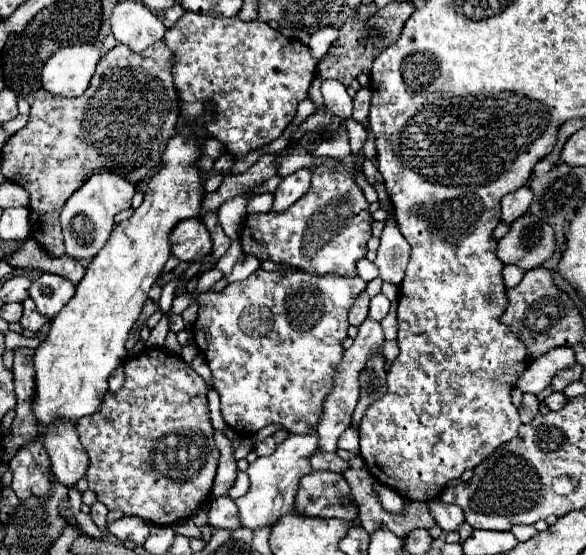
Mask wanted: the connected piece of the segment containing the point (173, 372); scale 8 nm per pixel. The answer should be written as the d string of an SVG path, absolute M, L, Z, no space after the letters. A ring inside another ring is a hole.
M147 347L143 349L137 357L131 357L127 359L127 363L123 365L125 367L125 385L123 389L119 389L117 393L107 393L105 399L103 399L103 407L95 413L95 415L89 415L87 419L81 419L79 425L77 425L77 431L79 431L79 439L81 439L81 445L85 447L85 451L89 453L89 459L91 459L91 467L87 471L87 481L89 481L89 489L97 495L97 499L109 509L119 509L123 511L125 515L137 515L141 519L147 519L151 521L153 525L171 525L179 519L187 519L191 517L211 495L211 489L213 489L213 481L215 481L215 473L217 473L217 457L219 457L219 451L215 447L215 441L213 441L213 425L211 425L211 419L209 419L209 407L207 407L207 383L191 369L189 363L185 363L179 355L173 355L169 353L165 347Z

